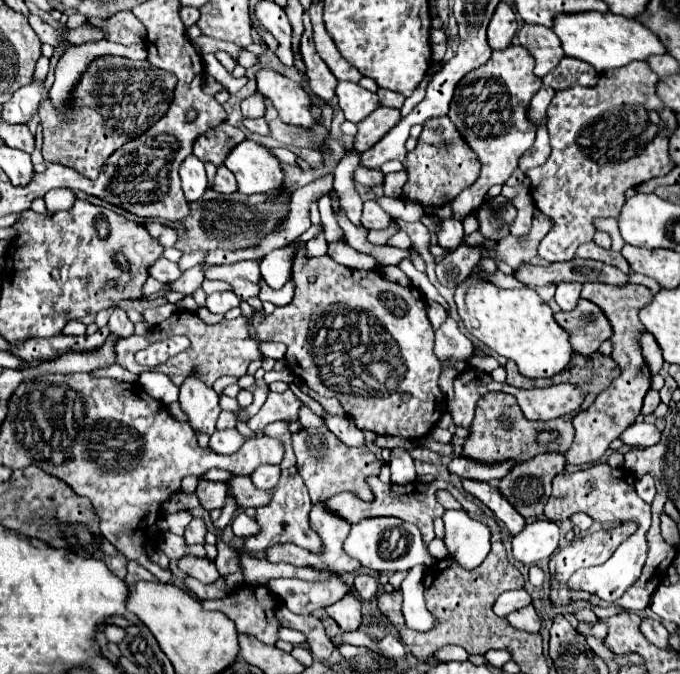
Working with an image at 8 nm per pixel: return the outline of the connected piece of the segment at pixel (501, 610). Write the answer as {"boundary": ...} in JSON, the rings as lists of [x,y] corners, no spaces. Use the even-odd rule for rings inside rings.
{"boundary":[[[516,589],[516,591],[504,591],[498,601],[494,603],[494,613],[500,615],[500,617],[506,617],[508,613],[520,609],[520,607],[526,607],[530,605],[532,599],[530,595],[524,591],[524,589]]]}

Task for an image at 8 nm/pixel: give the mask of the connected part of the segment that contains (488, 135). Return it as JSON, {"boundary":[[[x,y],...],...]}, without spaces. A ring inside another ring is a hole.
{"boundary":[[[510,45],[506,49],[492,51],[492,57],[478,69],[466,73],[454,89],[448,117],[482,163],[480,177],[452,201],[454,215],[458,219],[472,213],[484,201],[492,185],[504,185],[518,169],[522,153],[534,143],[536,125],[528,121],[526,111],[532,97],[540,91],[542,79],[536,77],[532,69],[534,65],[528,51],[520,49],[520,45]]]}

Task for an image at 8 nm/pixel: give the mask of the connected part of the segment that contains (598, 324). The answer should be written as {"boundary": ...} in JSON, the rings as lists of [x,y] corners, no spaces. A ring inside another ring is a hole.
{"boundary":[[[580,299],[576,309],[572,311],[558,311],[554,313],[554,319],[560,327],[564,327],[570,333],[570,341],[576,353],[590,357],[598,351],[598,347],[610,339],[612,327],[604,313],[596,305],[592,305],[586,299]]]}

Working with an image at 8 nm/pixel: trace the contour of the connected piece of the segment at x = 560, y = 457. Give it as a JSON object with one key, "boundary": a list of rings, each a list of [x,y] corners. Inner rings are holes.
{"boundary":[[[544,453],[544,455],[536,455],[530,461],[522,463],[522,465],[514,465],[502,479],[498,485],[498,491],[514,505],[514,509],[526,517],[526,519],[534,519],[542,515],[542,509],[550,497],[550,483],[554,479],[556,473],[564,471],[566,467],[566,457],[564,453]]]}

